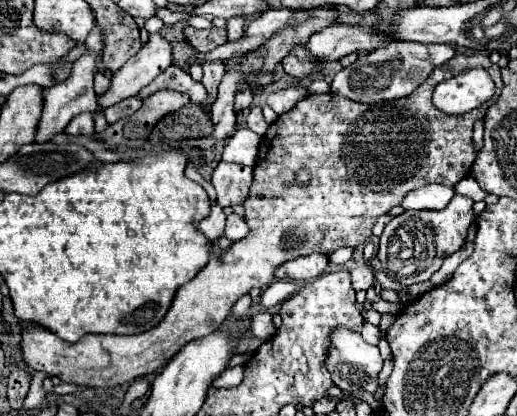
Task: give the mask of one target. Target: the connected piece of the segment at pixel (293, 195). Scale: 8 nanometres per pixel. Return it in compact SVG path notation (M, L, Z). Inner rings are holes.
M481 51L473 55L455 55L447 63L439 65L433 71L433 75L429 75L429 79L417 87L413 95L403 97L399 101L367 105L367 103L349 101L333 93L307 95L305 99L297 101L295 107L279 115L279 119L271 123L269 131L263 135L259 147L259 159L255 165L255 179L249 197L243 203L249 235L241 241L235 241L219 257L211 257L209 263L195 275L195 279L179 287L167 315L161 319L159 325L155 325L147 333L127 335L127 337L89 333L83 335L83 339L77 343L63 341L61 337L57 337L55 333L43 327L41 329L33 327L33 331L31 327L27 327L23 331L23 341L21 341L23 359L31 369L43 371L45 375L55 375L65 383L77 383L87 387L117 387L117 385L131 383L141 375L149 375L161 369L185 343L219 329L227 319L227 315L231 313L235 301L247 295L253 287L259 289L269 287L275 279L277 267L281 267L285 261L297 259L301 255L311 255L311 253L329 255L339 247L355 249L371 237L371 227L377 221L377 217L387 213L391 207L399 205L405 193L431 183L453 187L471 171L471 165L475 161L473 125L475 121L485 117L493 101L483 103L481 107L465 115L451 117L437 111L437 107L431 103L431 93L439 81L447 81L453 75L457 75L461 69L471 65L499 67L489 61L487 53ZM299 171L307 171L311 175L307 185L297 183L295 177Z

